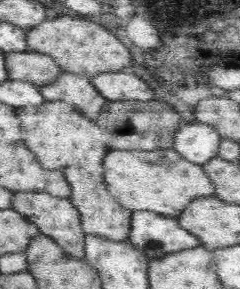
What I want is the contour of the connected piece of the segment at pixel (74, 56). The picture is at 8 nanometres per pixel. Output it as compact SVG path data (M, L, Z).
M60 16L56 20L43 20L30 28L26 42L28 51L52 56L62 72L92 78L104 72L122 71L126 64L130 66L129 48L109 30L104 30L98 24L86 22L83 18Z

